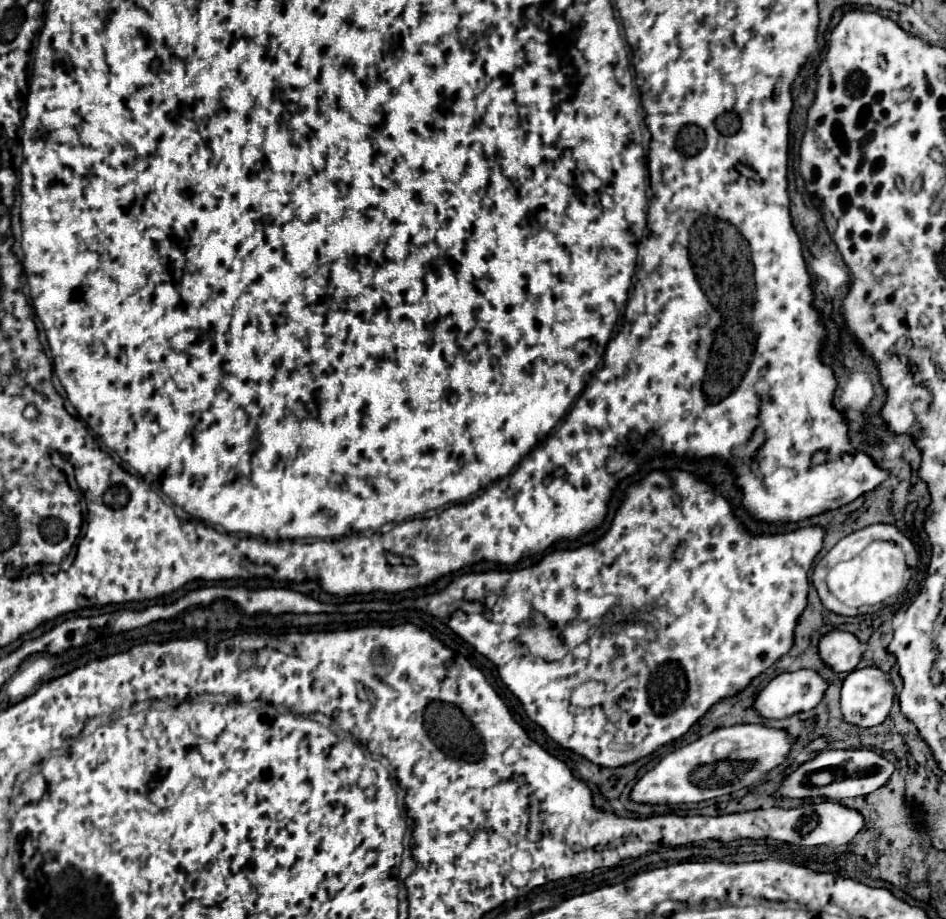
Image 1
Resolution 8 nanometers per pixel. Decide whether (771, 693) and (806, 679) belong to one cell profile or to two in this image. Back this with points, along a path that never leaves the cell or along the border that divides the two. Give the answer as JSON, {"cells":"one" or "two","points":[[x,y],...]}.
{"cells":"one","points":[[791,687]]}

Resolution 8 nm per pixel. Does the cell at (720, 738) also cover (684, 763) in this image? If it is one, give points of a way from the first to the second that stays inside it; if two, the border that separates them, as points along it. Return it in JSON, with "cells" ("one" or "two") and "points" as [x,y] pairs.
{"cells":"one","points":[[696,750]]}

